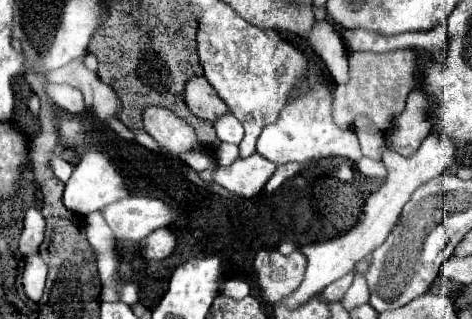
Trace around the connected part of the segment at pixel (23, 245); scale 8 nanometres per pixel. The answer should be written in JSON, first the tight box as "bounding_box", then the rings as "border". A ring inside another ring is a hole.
{"bounding_box":[19,207,45,255],"border":[[[35,207],[27,209],[25,213],[25,227],[19,239],[19,251],[21,255],[33,255],[39,251],[39,245],[43,241],[43,231],[45,231],[45,219],[41,215],[41,211],[37,211]]]}

